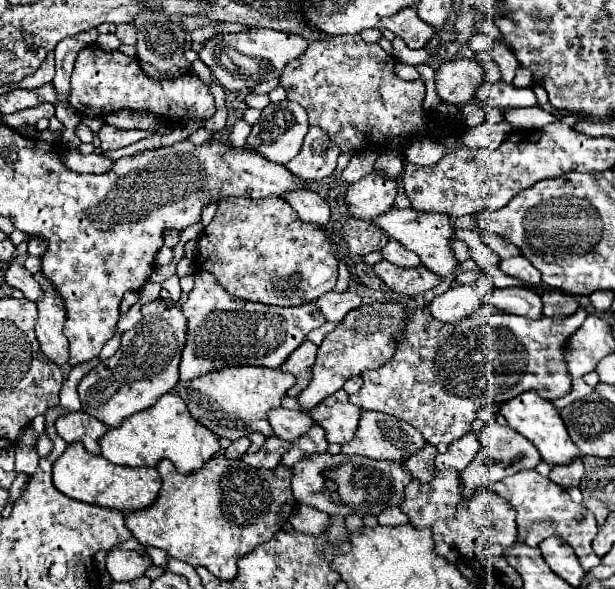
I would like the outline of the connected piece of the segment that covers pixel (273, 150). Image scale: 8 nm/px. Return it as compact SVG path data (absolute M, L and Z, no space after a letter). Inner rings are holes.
M284 99L284 101L276 103L276 105L274 103L268 105L262 111L262 117L252 127L252 133L250 133L248 141L246 141L246 147L258 151L262 157L266 157L266 159L270 159L274 163L286 165L300 151L306 131L308 131L308 115L306 115L306 109L302 109L302 105L298 105L296 101Z

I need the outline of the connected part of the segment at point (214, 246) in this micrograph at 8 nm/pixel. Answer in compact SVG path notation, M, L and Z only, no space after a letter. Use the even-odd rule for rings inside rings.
M230 197L218 203L216 215L198 241L200 267L214 273L238 299L294 307L316 301L334 289L338 261L326 227L304 223L282 197Z

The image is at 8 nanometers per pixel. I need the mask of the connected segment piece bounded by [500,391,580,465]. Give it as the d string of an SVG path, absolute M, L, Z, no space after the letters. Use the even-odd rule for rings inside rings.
M526 391L520 397L510 399L506 405L500 405L500 411L502 411L502 415L508 421L508 427L516 429L528 441L534 443L534 447L540 451L544 463L548 463L548 465L568 465L570 461L574 461L574 459L580 457L578 447L570 441L560 415L552 407L552 403L546 401L546 399L542 399L542 397L538 397L538 393Z

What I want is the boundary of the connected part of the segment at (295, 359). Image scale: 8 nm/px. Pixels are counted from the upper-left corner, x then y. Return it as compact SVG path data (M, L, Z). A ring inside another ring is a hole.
M304 341L296 351L292 351L290 353L290 357L282 363L282 371L288 371L288 373L292 373L294 377L296 377L296 385L294 387L290 387L288 389L288 397L296 397L302 389L306 389L308 387L308 379L304 377L308 371L310 371L310 367L314 365L314 359L316 359L316 345L312 343L312 341Z

